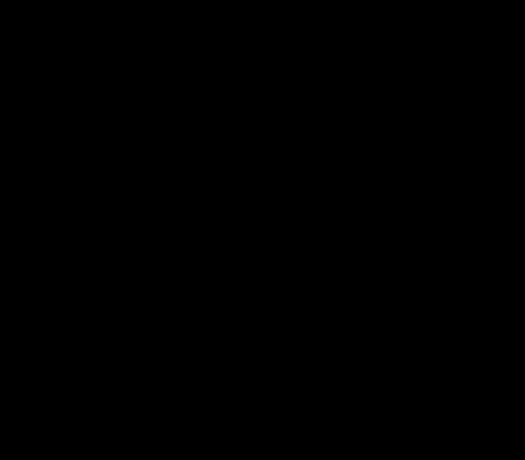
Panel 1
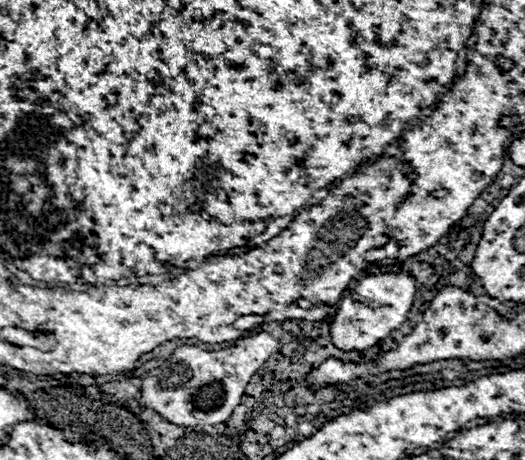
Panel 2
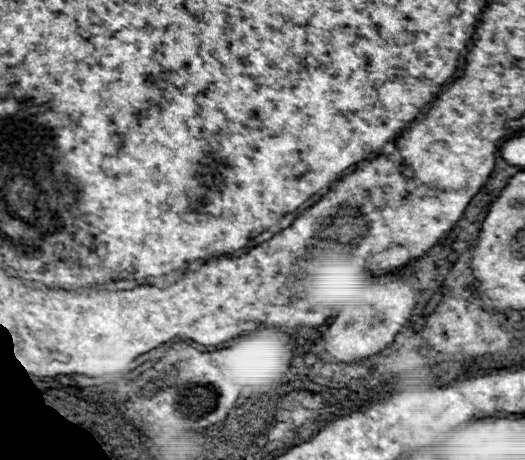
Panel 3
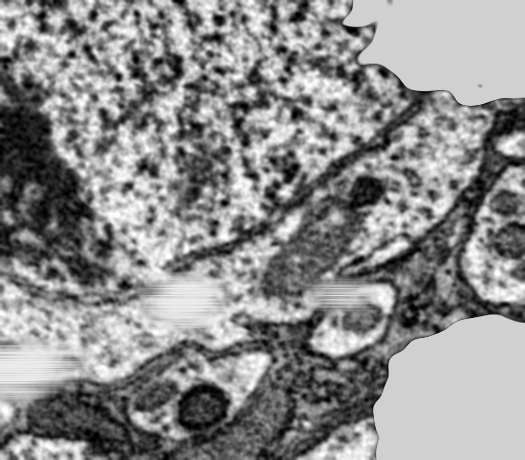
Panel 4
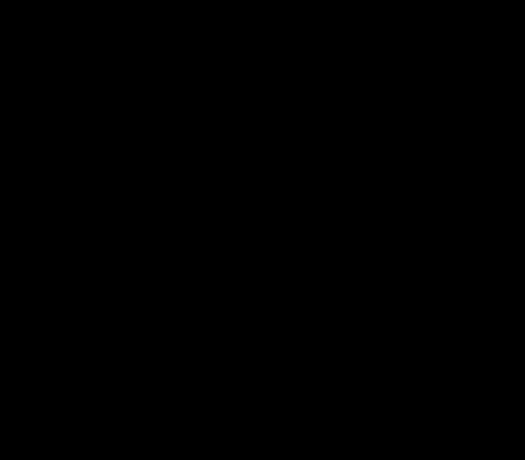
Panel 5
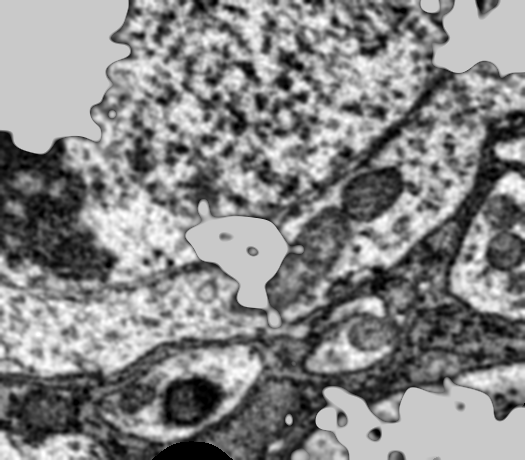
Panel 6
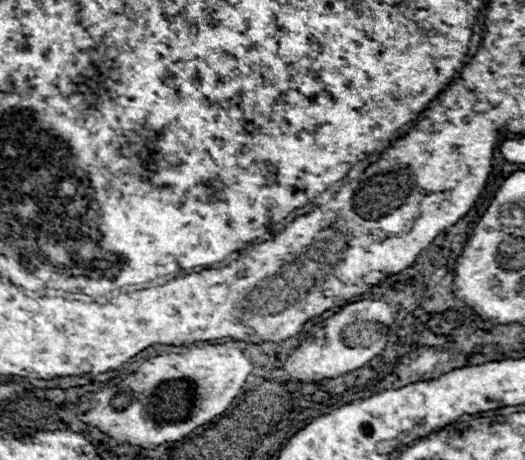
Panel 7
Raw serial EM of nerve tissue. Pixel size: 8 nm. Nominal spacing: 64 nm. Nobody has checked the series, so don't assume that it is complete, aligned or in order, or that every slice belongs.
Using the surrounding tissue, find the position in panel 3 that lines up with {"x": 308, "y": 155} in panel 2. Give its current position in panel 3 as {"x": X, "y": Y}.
{"x": 311, "y": 150}

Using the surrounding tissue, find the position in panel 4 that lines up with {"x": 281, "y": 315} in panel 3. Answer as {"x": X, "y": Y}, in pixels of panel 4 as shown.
{"x": 272, "y": 308}

